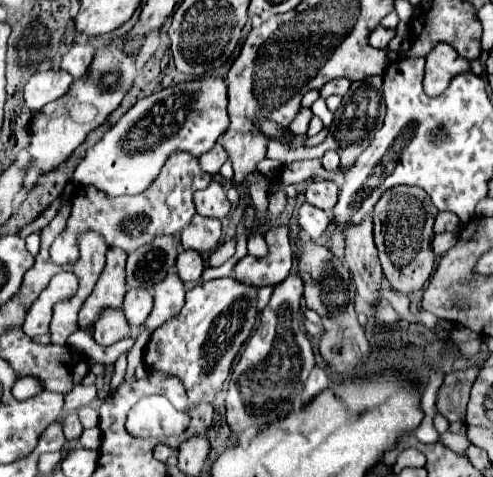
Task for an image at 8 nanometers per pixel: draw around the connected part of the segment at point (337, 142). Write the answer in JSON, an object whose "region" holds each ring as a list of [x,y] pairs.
{"region":[[[368,77],[364,81],[354,81],[352,87],[348,89],[348,93],[342,97],[340,107],[334,113],[334,121],[330,125],[328,137],[316,147],[304,147],[306,157],[316,159],[316,157],[324,155],[326,149],[334,149],[334,151],[338,151],[338,155],[342,159],[342,167],[346,167],[358,159],[358,155],[364,151],[364,147],[368,147],[368,139],[372,139],[372,131],[376,131],[376,127],[380,127],[382,119],[384,119],[382,77]]]}

